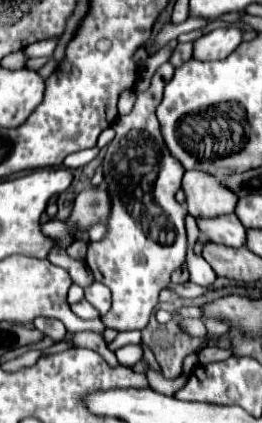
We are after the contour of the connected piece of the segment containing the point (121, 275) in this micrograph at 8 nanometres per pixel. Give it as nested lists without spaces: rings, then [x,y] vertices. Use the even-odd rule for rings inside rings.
[[[169,62],[161,64],[151,78],[151,86],[145,92],[137,92],[137,102],[127,116],[119,116],[113,124],[117,136],[107,146],[107,154],[103,160],[103,176],[107,188],[111,192],[111,216],[107,220],[107,234],[99,242],[87,244],[85,264],[93,272],[93,278],[105,284],[113,294],[111,310],[101,316],[103,324],[113,330],[143,330],[157,306],[159,292],[167,286],[169,276],[185,262],[187,236],[185,236],[185,208],[175,200],[175,192],[181,188],[181,178],[185,174],[179,160],[171,156],[167,146],[163,144],[159,122],[155,118],[155,108],[163,98],[163,88],[173,76],[173,66]]]

